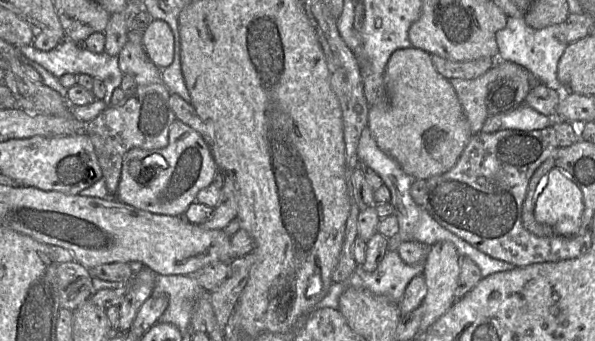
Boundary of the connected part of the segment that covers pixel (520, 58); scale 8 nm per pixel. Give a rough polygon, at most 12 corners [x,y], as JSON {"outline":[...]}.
{"outline":[[509,17],[496,33],[498,60],[559,89],[569,43],[559,24],[530,27]]}

